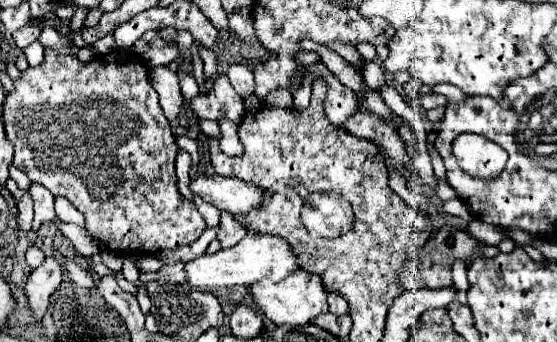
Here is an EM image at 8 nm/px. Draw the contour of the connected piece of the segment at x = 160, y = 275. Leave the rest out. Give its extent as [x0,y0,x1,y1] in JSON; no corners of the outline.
[141,261,186,284]

